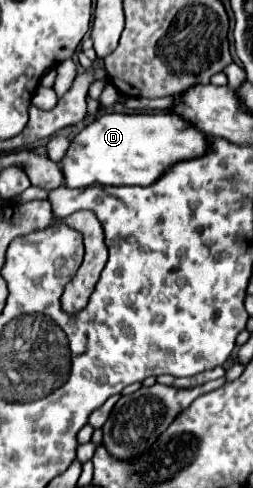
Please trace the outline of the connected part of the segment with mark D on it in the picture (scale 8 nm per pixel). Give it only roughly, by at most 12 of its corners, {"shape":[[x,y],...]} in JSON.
{"shape":[[103,112],[63,160],[69,188],[151,186],[209,136],[175,112]]}

